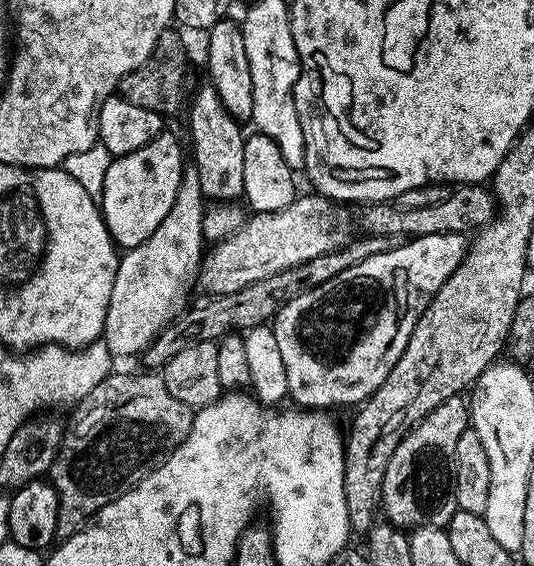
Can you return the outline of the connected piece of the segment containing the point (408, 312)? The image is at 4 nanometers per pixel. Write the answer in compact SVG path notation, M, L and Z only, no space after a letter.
M449 232L448 234L416 236L407 239L405 242L395 244L398 244L395 248L390 248L387 252L374 252L371 256L364 257L359 264L352 265L351 268L343 267L334 278L328 279L322 285L292 297L273 316L272 327L276 334L276 343L280 346L284 370L288 373L289 399L291 401L295 400L298 403L295 405L299 409L334 410L330 408L336 407L337 404L354 404L353 406L358 406L365 402L382 385L384 378L388 378L388 374L396 366L400 354L404 354L404 346L408 346L408 338L412 338L412 330L416 326L420 314L424 314L424 310L430 305L432 298L440 290L440 286L444 286L444 282L448 282L448 278L454 273L456 266L460 266L460 262L466 257L468 240L461 232Z

